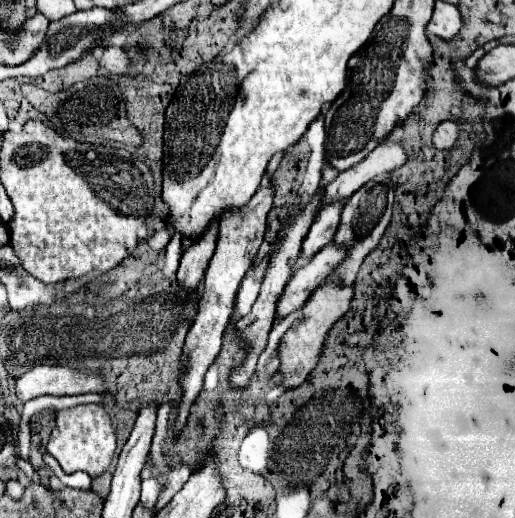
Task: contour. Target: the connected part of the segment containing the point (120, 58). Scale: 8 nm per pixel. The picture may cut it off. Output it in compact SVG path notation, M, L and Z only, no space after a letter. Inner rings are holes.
M118 46L104 48L100 64L108 72L120 74L120 76L130 76L130 70L132 70L132 58L128 56L128 52L124 48L118 48Z

